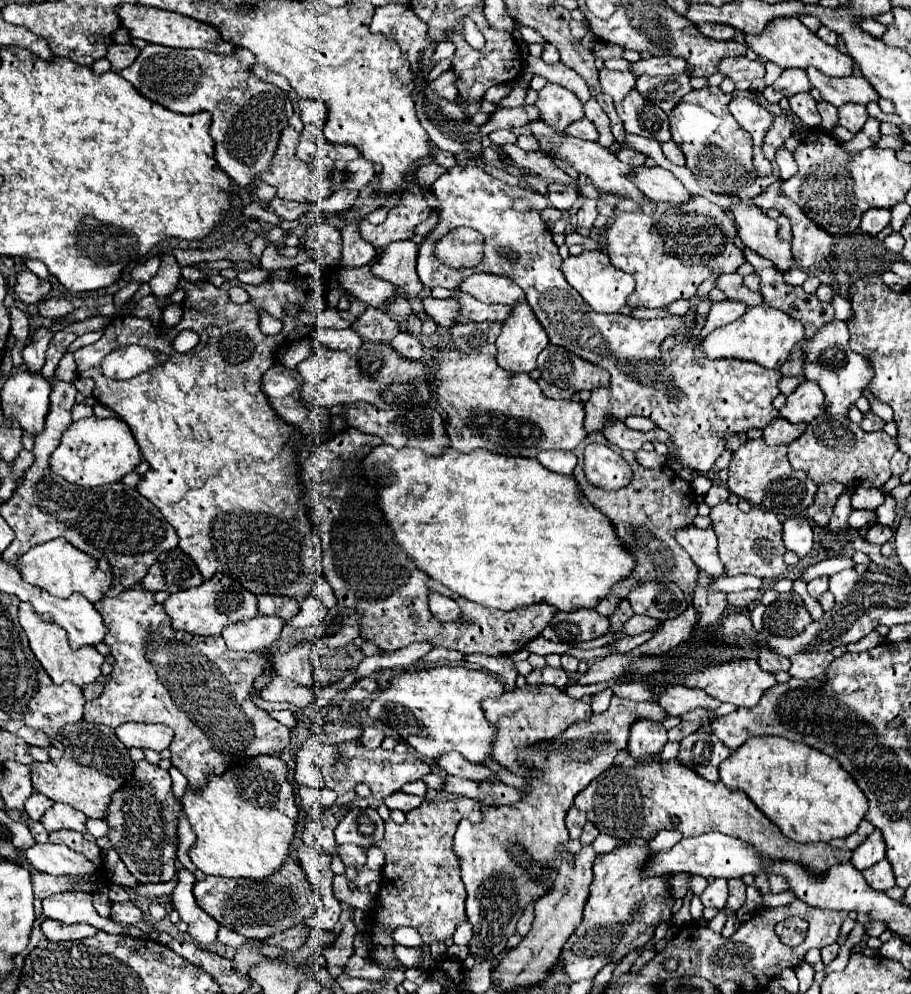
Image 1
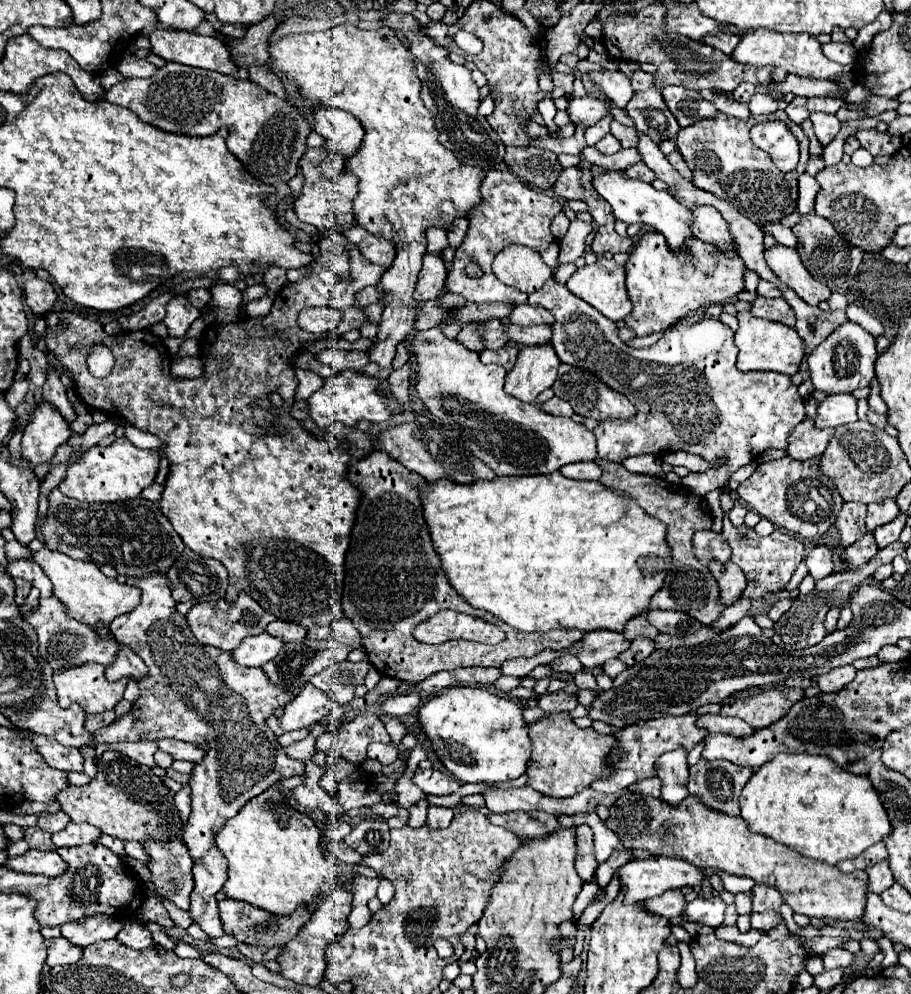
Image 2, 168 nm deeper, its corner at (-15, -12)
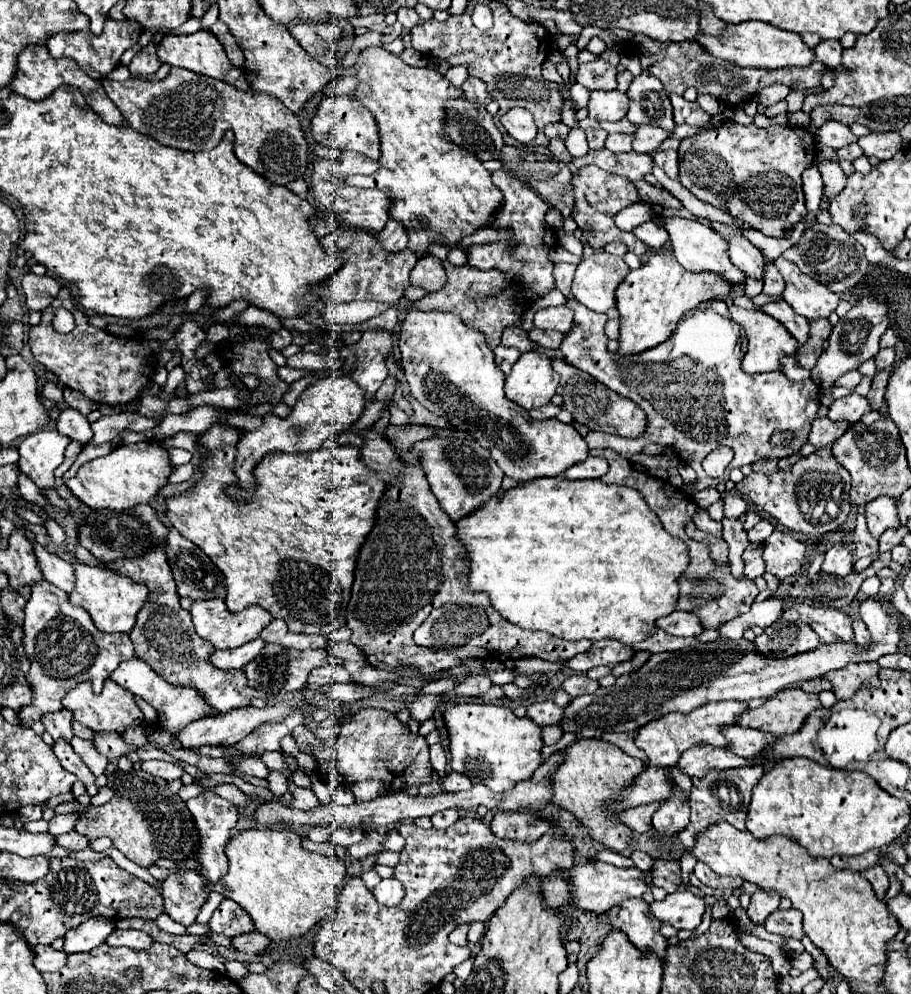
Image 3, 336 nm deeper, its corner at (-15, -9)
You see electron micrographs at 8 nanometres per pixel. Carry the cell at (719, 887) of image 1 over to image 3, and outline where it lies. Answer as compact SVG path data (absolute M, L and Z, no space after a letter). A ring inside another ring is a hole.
M676 891L672 895L666 895L666 899L662 901L654 901L650 905L650 911L660 921L666 921L676 929L692 931L700 925L706 903L700 895L694 895L690 891Z

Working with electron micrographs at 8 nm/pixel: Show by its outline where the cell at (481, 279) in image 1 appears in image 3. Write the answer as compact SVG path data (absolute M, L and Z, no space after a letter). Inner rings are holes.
M546 307L536 311L534 327L540 329L556 329L566 333L572 327L572 311L568 307Z

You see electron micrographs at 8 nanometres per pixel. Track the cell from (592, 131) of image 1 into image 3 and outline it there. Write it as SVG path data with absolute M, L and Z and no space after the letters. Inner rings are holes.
M612 133L612 135L608 135L604 147L610 149L612 153L628 153L630 151L630 143L632 143L630 135L626 135L626 133Z

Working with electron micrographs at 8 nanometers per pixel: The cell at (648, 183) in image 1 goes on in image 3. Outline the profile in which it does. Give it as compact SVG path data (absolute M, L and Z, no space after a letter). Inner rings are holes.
M740 233L728 235L728 257L746 277L762 277L764 275L764 257L762 253Z

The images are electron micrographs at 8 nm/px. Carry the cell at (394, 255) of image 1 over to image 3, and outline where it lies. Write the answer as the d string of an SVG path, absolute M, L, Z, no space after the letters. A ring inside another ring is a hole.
M430 255L420 257L418 263L416 263L416 267L410 273L410 285L412 287L420 287L426 293L442 289L444 283L446 283L444 265L442 265L440 259L430 257Z

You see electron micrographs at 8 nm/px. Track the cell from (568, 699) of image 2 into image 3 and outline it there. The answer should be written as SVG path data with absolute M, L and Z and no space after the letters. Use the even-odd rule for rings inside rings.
M544 699L544 701L536 701L528 705L528 713L526 713L536 725L556 725L560 723L560 717L564 715L564 707L556 705L552 699Z

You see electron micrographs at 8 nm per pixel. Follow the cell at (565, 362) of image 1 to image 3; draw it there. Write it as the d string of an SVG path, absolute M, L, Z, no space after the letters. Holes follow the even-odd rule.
M552 355L552 365L554 371L560 375L560 383L556 393L562 395L564 399L564 407L572 413L574 421L596 429L596 431L606 431L606 433L616 433L622 437L638 437L644 429L646 429L646 415L644 411L632 403L630 399L618 395L616 391L608 389L606 385L602 385L600 381L596 381L592 375L572 367L570 363L566 363L560 355Z

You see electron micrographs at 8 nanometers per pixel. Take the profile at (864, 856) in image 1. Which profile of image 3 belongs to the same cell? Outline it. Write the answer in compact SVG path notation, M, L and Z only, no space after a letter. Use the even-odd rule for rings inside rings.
M874 865L874 867L866 869L866 871L862 871L862 875L872 883L872 889L878 895L878 899L882 899L884 893L886 893L886 889L888 889L888 885L890 885L888 875L884 873L884 869L880 865Z

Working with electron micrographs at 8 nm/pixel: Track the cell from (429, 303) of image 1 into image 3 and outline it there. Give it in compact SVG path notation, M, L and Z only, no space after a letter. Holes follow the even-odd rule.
M516 325L504 329L504 333L502 333L502 345L504 347L514 347L514 349L518 349L522 353L530 351L530 349L536 349L536 343L532 343L528 339L526 331L520 329L520 327L516 327Z

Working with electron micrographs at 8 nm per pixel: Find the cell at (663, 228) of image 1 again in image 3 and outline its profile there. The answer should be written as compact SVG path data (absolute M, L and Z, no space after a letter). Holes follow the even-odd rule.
M672 253L650 255L648 263L642 263L638 269L630 271L616 291L616 307L620 311L618 353L632 355L660 345L686 311L698 307L702 301L726 297L730 291L732 287L718 273L688 273L676 265Z

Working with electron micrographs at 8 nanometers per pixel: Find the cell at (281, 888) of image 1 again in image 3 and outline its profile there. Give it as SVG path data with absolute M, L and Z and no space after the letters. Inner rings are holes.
M224 899L216 907L216 911L210 919L210 929L214 933L222 933L230 939L256 931L256 929L252 929L252 919L248 917L248 913L244 913L244 909L240 909L240 905L236 905L234 901L228 901L228 899Z

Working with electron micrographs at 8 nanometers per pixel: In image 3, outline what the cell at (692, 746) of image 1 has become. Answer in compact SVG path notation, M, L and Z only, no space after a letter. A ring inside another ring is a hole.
M760 765L752 767L740 767L740 769L712 769L704 777L692 779L692 791L690 791L690 807L692 807L692 819L688 827L678 835L682 845L692 847L694 835L704 831L708 825L718 821L728 821L736 829L744 829L748 805L750 805L750 791L760 781L764 769Z

